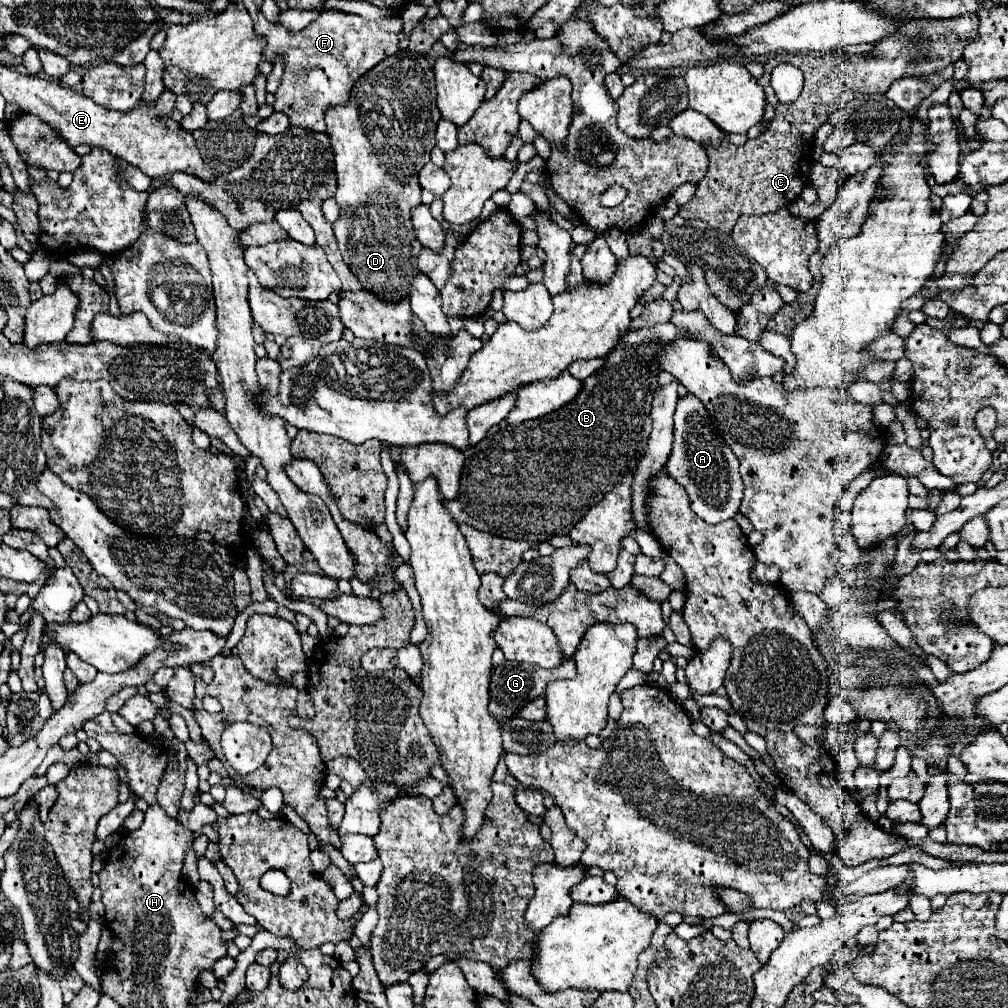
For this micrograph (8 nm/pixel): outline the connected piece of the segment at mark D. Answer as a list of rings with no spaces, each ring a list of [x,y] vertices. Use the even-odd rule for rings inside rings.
[[[398,51],[380,61],[356,81],[350,99],[344,105],[326,109],[326,135],[330,137],[338,183],[334,197],[340,205],[340,219],[332,229],[344,263],[368,291],[386,301],[406,299],[410,281],[418,273],[416,261],[422,245],[414,235],[410,209],[422,203],[418,171],[430,161],[430,151],[436,145],[434,131],[438,119],[440,111],[436,107],[434,73],[424,55],[412,51]]]

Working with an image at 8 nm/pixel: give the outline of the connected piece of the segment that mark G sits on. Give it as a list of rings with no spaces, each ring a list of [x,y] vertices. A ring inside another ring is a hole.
[[[564,659],[558,667],[554,669],[542,669],[536,665],[528,665],[528,663],[512,663],[506,661],[502,667],[494,667],[492,671],[492,683],[490,683],[490,713],[498,719],[504,721],[508,717],[514,717],[514,713],[518,709],[522,709],[526,703],[530,703],[532,699],[540,697],[546,689],[546,685],[554,679],[572,679],[576,677],[576,663],[574,659]]]

